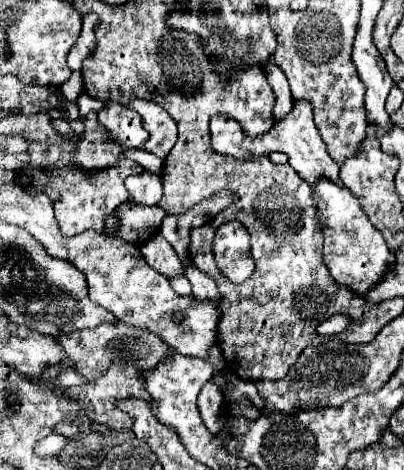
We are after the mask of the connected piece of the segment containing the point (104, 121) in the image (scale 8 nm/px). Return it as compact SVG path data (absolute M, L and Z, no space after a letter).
M117 103L105 105L99 113L99 121L113 135L113 139L125 147L143 147L149 137L141 125L141 117L133 109Z

